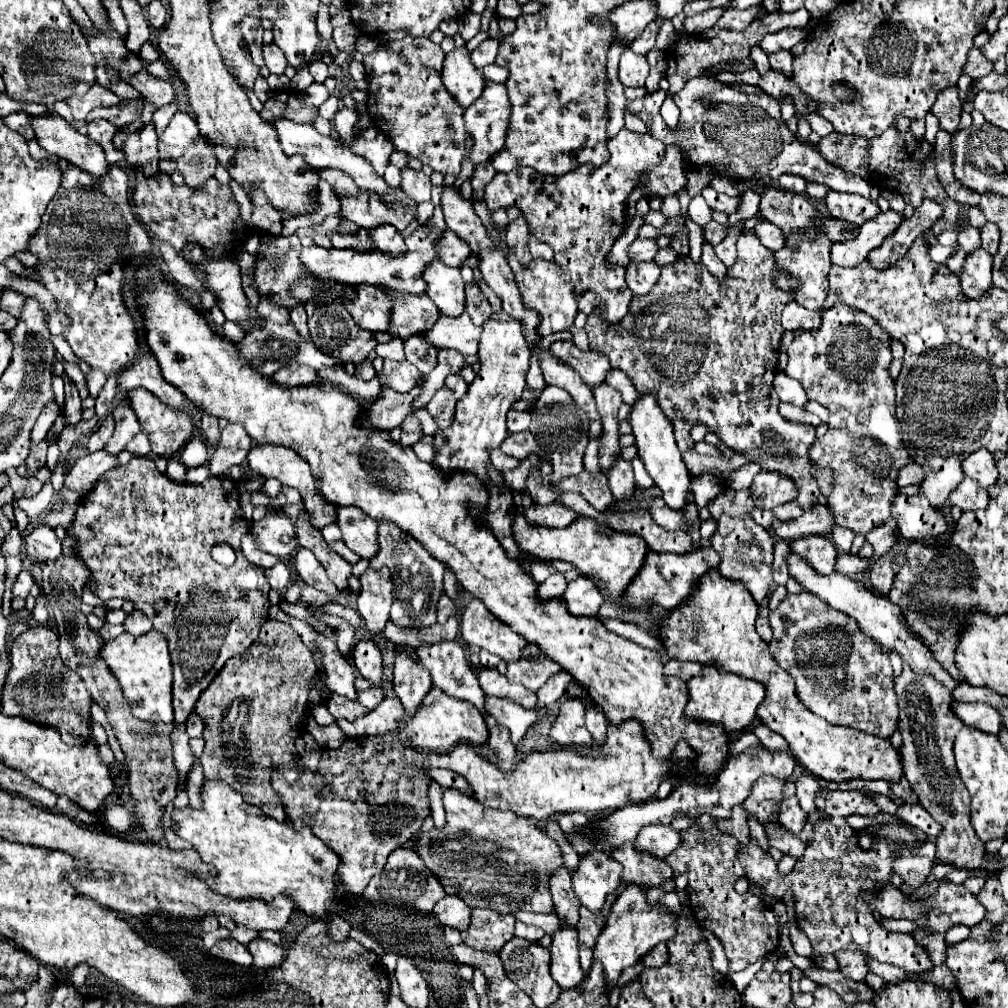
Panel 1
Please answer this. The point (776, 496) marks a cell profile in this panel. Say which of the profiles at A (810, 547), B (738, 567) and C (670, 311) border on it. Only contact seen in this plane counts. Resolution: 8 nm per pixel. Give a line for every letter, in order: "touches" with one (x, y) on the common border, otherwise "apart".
A: apart
B: touches (752, 497)
C: touches (785, 475)

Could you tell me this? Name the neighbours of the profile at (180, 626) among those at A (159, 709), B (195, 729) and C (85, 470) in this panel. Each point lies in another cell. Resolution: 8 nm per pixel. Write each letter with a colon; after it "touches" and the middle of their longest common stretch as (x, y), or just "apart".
A: touches (172, 670)
B: touches (185, 725)
C: touches (97, 482)

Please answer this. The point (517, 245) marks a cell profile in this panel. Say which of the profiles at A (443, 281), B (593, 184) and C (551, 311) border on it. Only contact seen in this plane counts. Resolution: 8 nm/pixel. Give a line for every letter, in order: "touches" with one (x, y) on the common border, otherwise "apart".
A: apart
B: touches (527, 224)
C: touches (517, 258)

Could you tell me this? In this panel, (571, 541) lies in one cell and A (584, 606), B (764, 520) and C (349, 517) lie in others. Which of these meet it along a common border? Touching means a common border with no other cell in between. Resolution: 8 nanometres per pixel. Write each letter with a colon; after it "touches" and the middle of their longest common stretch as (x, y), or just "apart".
A: touches (594, 583)
B: apart
C: apart

